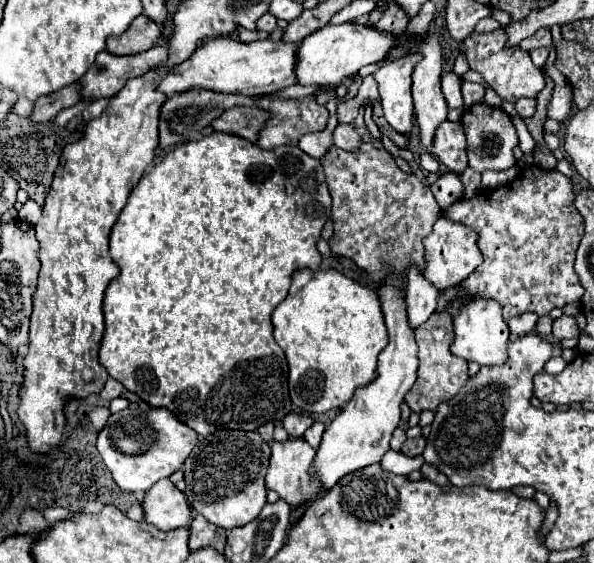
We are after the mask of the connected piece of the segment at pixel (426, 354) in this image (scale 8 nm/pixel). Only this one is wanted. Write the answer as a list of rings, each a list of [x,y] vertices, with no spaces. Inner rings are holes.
[[[446,311],[434,313],[426,323],[422,323],[416,329],[416,343],[420,349],[418,351],[420,367],[418,367],[418,379],[406,395],[406,403],[416,413],[420,413],[424,409],[436,411],[440,403],[450,401],[450,397],[454,397],[458,393],[458,389],[462,389],[462,385],[468,381],[468,363],[450,353],[450,345],[454,339],[452,329],[454,329],[452,317]]]

